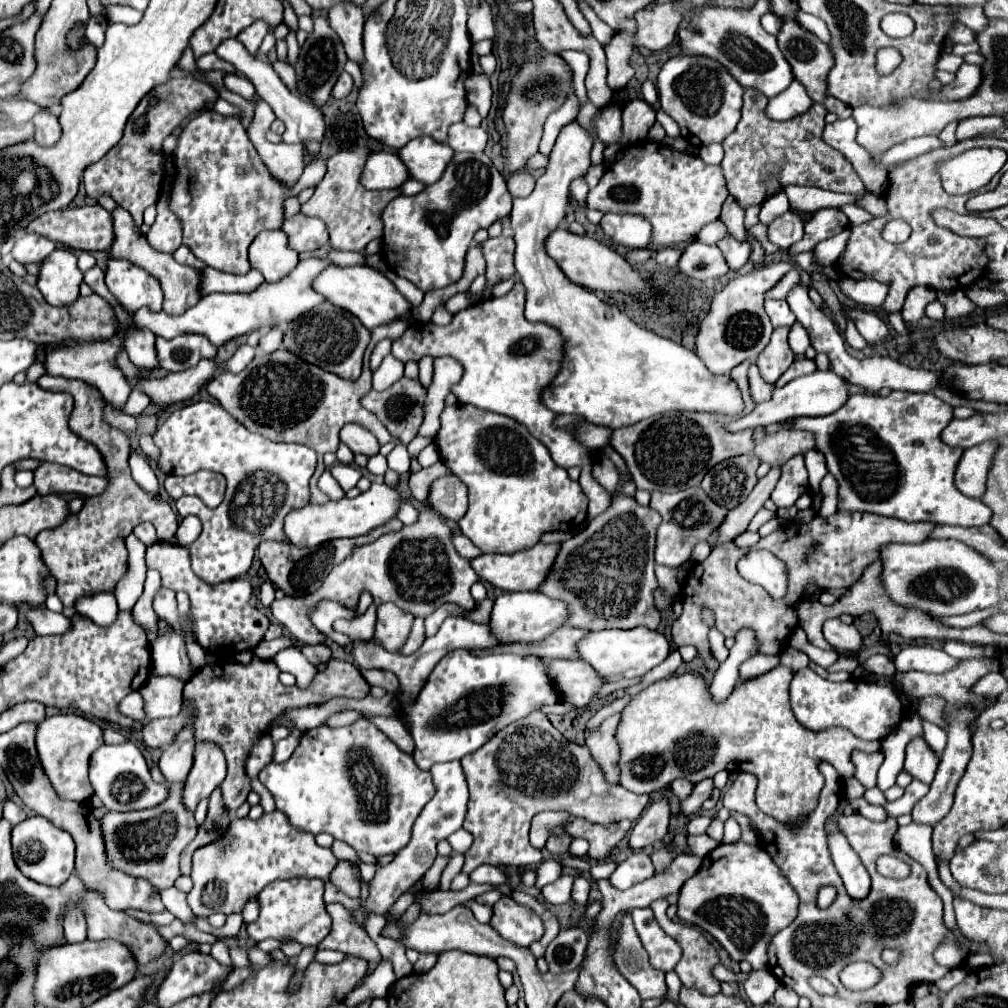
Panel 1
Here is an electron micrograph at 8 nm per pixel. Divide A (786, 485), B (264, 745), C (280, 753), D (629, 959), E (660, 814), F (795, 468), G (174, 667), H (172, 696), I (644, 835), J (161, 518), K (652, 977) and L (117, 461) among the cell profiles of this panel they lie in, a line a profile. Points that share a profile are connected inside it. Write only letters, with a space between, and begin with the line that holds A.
A F
B
C
D K
E I
G
H
J L

